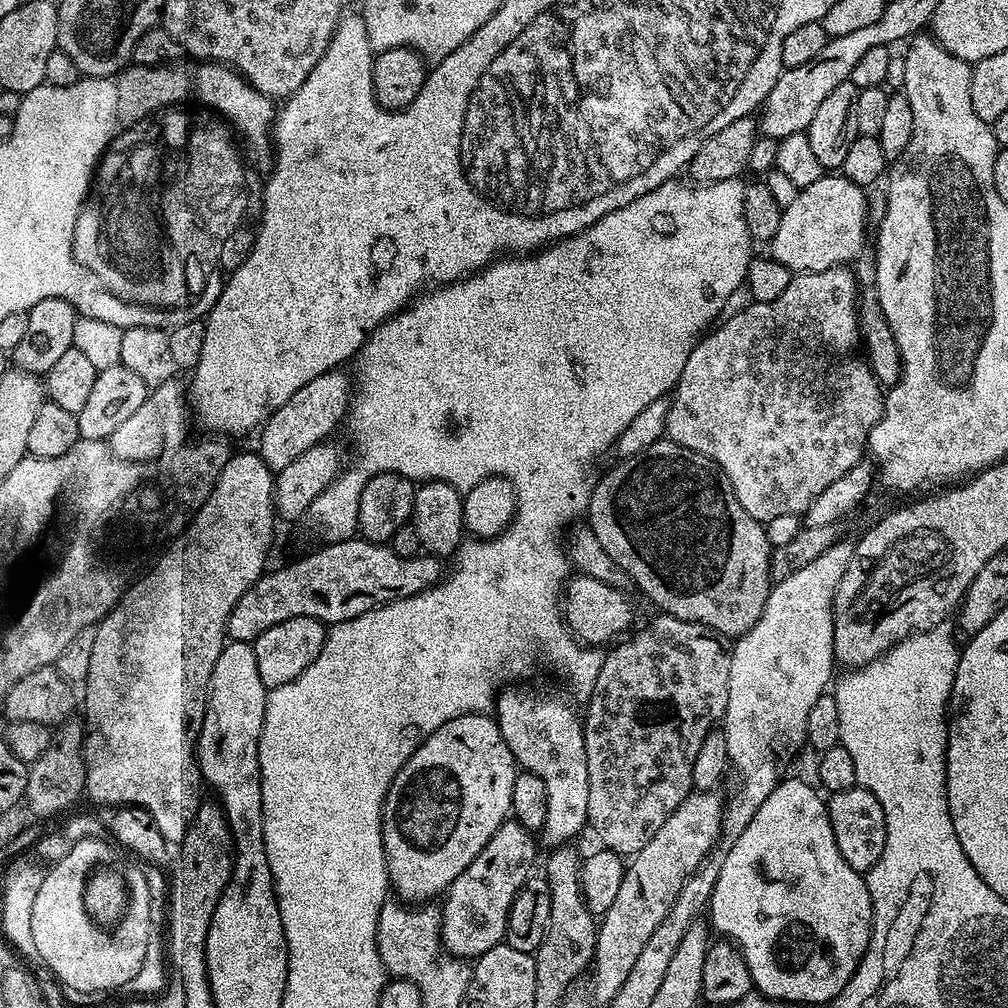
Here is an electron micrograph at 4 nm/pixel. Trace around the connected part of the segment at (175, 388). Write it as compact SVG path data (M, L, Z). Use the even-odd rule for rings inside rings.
M176 378L167 380L149 391L146 402L142 402L142 406L138 406L138 410L134 410L134 414L126 418L126 422L121 422L114 434L108 436L107 443L112 453L126 462L147 465L148 460L159 461L169 448L185 444L189 439L190 404L186 399L185 385L183 388L178 381Z

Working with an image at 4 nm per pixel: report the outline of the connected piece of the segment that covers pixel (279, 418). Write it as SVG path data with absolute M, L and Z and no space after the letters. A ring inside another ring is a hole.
M340 370L324 372L314 378L314 382L306 382L302 390L294 390L294 395L264 421L258 432L258 455L273 474L286 470L286 466L290 466L290 462L295 462L301 454L306 454L310 446L325 443L331 437L328 435L335 430L336 423L347 417L350 380L342 373Z

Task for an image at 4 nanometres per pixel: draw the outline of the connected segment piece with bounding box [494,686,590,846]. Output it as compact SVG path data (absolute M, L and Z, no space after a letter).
M508 686L503 689L496 697L496 706L494 709L494 719L498 727L500 727L500 733L502 738L506 738L506 746L510 746L510 750L514 754L517 765L523 771L533 772L538 774L538 778L542 778L542 782L546 785L546 826L542 830L542 840L548 843L548 846L564 846L579 834L580 831L585 831L588 822L588 807L590 806L590 774L586 774L586 742L584 741L584 726L581 717L576 716L576 712L567 704L564 700L559 700L556 696L551 696L548 692L535 692L532 688L520 688L515 692L515 687Z

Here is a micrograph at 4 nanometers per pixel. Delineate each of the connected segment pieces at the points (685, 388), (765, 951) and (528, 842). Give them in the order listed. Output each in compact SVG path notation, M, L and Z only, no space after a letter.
M841 266L793 275L790 286L786 286L785 292L778 294L774 302L752 302L749 305L749 308L734 313L721 328L713 327L711 331L697 339L690 358L686 358L686 366L682 370L680 380L670 396L666 436L676 444L681 444L684 448L694 450L714 461L724 471L724 477L730 482L738 502L742 502L742 510L746 510L746 514L750 514L755 520L766 522L770 518L778 518L778 514L805 513L826 486L830 486L851 467L865 459L870 430L884 413L886 392L876 381L875 374L860 353L862 341L858 289L856 273L851 267Z
M781 779L775 790L766 798L766 802L762 802L762 806L758 806L758 814L754 814L754 818L750 818L750 826L746 826L746 830L742 830L742 838L738 838L738 842L734 842L734 846L726 854L722 874L718 874L718 882L714 886L710 901L711 927L715 931L717 928L720 931L717 933L721 937L731 940L744 955L752 975L755 991L770 1000L782 1000L788 1006L792 1006L792 1004L823 1006L838 994L842 994L846 982L854 974L856 967L860 965L860 959L866 954L872 937L872 899L867 879L861 873L855 872L850 866L850 862L846 862L846 858L842 858L842 850L838 850L838 842L834 842L834 830L830 826L825 797L823 795L820 797L821 793L815 787L813 788L804 780Z
M509 818L494 830L494 838L482 846L478 858L454 878L443 897L440 913L440 941L446 952L461 958L475 958L505 939L510 906L518 890L534 872L536 840L533 833Z

